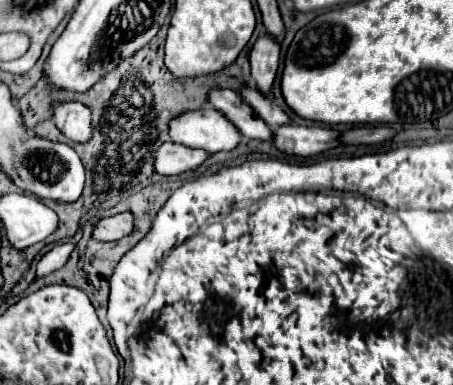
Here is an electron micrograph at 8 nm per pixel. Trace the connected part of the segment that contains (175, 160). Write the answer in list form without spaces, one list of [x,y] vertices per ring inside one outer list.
[[[169,141],[157,151],[155,171],[165,175],[181,175],[185,171],[195,171],[199,165],[205,163],[207,157],[209,153],[203,149],[191,149]]]

